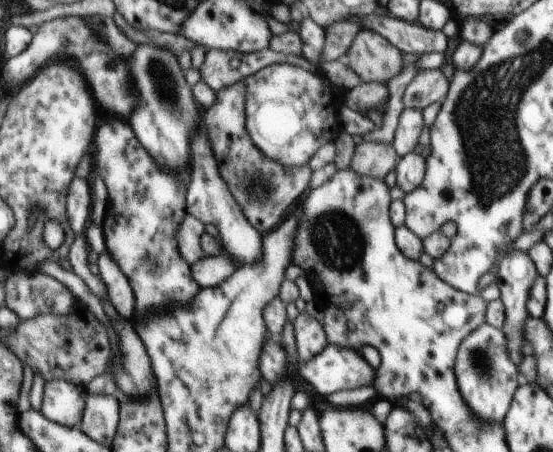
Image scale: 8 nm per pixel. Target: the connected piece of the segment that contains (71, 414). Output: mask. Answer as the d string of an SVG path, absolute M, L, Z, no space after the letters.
M60 379L45 381L38 410L55 424L81 427L82 415L86 411L86 394L86 389Z

